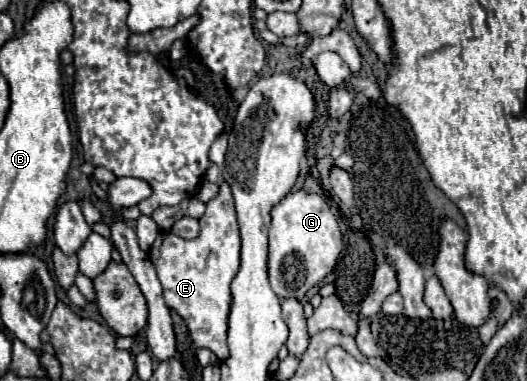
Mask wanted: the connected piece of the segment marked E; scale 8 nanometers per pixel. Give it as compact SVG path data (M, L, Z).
M220 182L220 192L206 204L206 212L200 218L198 238L184 240L174 232L160 232L148 256L164 288L166 306L176 310L186 322L192 342L200 348L212 350L224 360L228 354L226 328L232 298L230 282L240 268L240 232L230 186Z

